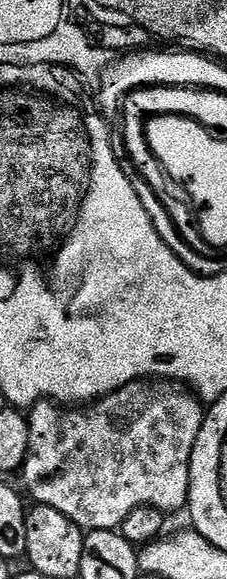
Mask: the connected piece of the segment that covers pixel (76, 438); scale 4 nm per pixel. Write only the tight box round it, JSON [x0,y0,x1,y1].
[20,380,204,532]

